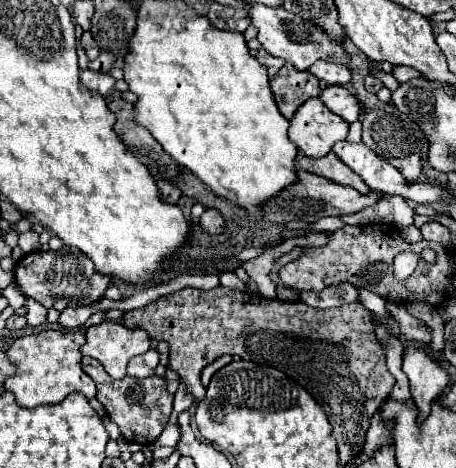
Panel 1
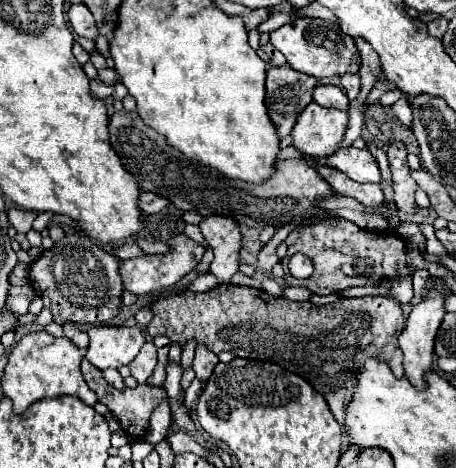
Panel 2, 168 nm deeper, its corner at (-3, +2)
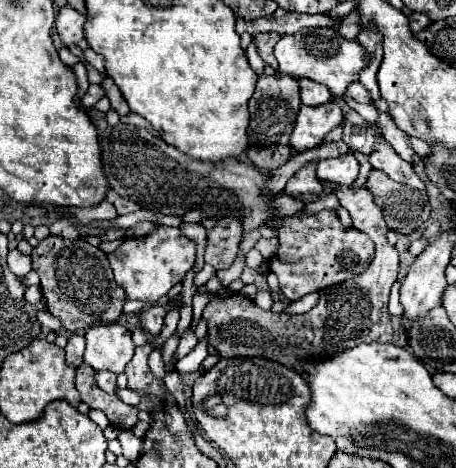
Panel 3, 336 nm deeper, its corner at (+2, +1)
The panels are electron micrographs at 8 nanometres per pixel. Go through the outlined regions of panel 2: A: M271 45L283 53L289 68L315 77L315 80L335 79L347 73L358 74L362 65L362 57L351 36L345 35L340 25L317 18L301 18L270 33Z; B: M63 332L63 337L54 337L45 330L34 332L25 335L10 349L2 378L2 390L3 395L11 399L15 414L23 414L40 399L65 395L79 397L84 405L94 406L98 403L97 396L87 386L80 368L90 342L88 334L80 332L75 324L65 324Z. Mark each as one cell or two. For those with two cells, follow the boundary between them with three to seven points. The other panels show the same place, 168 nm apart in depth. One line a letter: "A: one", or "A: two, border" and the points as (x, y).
A: one
B: two, border (63, 336), (66, 336), (76, 346), (85, 349)

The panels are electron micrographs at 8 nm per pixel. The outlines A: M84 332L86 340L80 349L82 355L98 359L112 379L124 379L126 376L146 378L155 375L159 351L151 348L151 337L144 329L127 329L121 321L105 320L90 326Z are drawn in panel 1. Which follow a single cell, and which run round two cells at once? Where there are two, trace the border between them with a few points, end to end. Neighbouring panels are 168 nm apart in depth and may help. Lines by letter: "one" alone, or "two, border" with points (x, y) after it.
A: two, border (150, 348), (136, 354), (127, 363), (127, 375)

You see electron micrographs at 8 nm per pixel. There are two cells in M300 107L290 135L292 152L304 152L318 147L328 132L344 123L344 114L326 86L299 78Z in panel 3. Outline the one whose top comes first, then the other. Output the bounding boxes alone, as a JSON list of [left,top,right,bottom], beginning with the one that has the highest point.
[[298,78,334,107],[290,100,344,152]]

